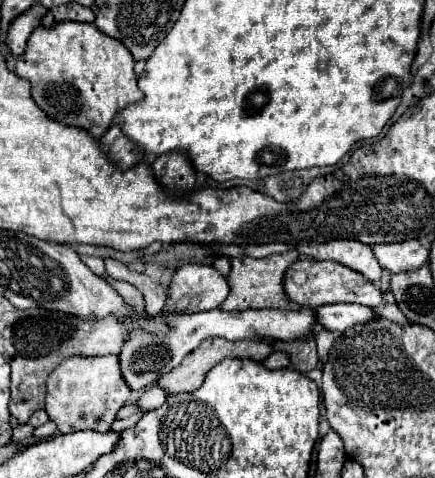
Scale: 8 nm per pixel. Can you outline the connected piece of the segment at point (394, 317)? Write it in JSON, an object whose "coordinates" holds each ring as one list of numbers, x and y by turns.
{"coordinates":[[381,303,372,309,375,314,382,318,389,319,390,321,393,321,400,326,406,325,408,323,407,318,403,315,396,304,385,305,384,303]]}

